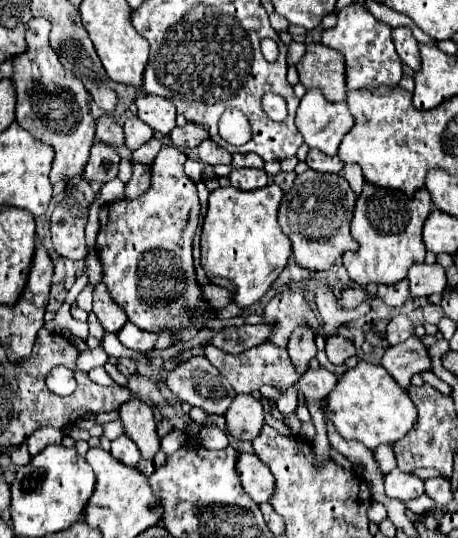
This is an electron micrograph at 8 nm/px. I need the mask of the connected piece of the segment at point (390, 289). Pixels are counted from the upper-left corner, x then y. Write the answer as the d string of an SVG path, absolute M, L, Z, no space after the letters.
M402 280L400 284L392 284L392 286L386 286L386 284L378 286L378 298L382 298L382 302L386 306L400 308L408 300L408 296L410 296L410 292L408 292L406 280Z

